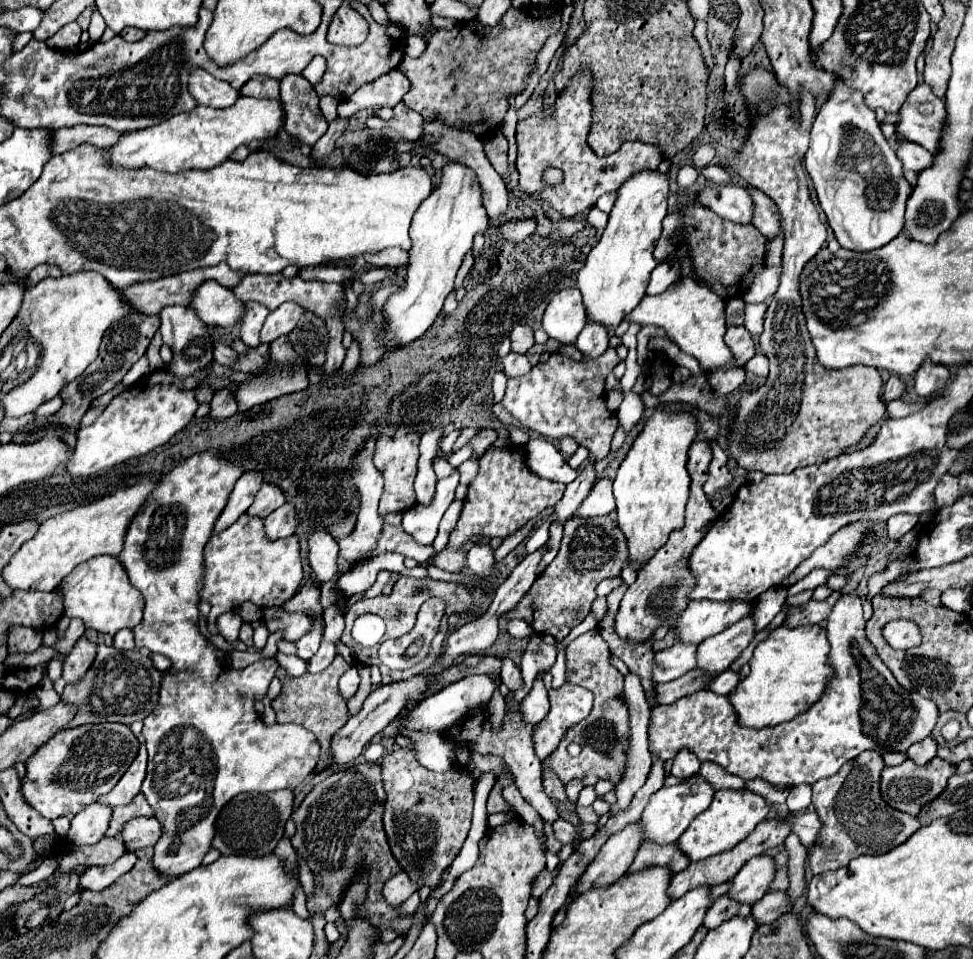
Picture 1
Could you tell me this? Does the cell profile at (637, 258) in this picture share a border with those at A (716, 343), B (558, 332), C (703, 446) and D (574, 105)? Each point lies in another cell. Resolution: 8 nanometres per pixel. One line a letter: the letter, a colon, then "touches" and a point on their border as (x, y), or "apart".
A: touches (635, 306)
B: touches (582, 299)
C: apart
D: touches (634, 173)

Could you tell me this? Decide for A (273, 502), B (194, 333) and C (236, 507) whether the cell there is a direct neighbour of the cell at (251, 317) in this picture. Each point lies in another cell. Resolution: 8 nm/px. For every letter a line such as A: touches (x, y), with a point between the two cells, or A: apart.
A: apart
B: apart
C: apart

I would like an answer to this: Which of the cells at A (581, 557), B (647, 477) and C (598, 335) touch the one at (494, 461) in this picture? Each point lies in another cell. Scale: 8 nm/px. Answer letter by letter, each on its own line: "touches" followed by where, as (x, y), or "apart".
A: apart
B: apart
C: apart

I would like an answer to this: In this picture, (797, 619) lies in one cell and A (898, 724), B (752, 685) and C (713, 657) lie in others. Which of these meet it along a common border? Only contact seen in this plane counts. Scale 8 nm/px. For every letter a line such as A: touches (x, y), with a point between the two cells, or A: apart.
A: touches (833, 606)
B: touches (800, 625)
C: apart

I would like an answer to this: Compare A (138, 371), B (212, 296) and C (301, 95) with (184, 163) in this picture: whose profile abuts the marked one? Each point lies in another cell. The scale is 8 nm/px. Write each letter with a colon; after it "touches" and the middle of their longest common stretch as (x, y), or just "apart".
A: apart
B: apart
C: touches (284, 111)

